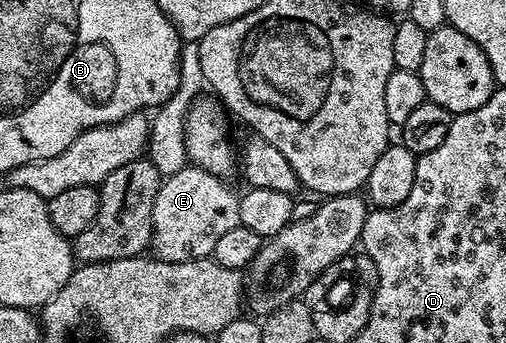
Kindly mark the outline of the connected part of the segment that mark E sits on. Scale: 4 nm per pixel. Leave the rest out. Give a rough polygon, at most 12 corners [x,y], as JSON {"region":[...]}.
{"region":[[195,165],[162,181],[152,249],[212,255],[241,225],[239,194]]}

